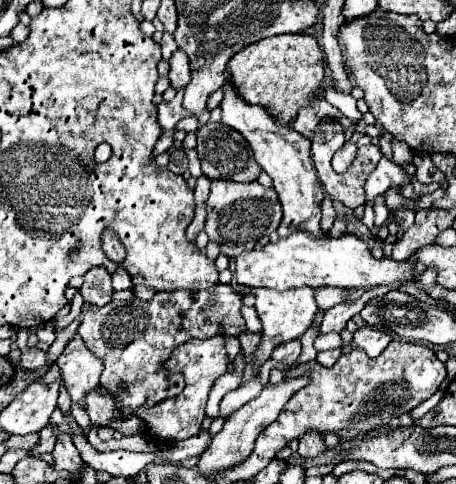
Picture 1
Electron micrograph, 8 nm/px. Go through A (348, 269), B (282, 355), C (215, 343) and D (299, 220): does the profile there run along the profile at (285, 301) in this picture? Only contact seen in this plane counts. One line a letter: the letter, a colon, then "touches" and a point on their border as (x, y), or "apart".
A: touches (285, 289)
B: touches (289, 340)
C: apart
D: apart

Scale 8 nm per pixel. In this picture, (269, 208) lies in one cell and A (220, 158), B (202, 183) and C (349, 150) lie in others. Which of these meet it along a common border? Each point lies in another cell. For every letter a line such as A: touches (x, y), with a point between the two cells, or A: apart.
A: touches (234, 181)
B: touches (209, 191)
C: apart

